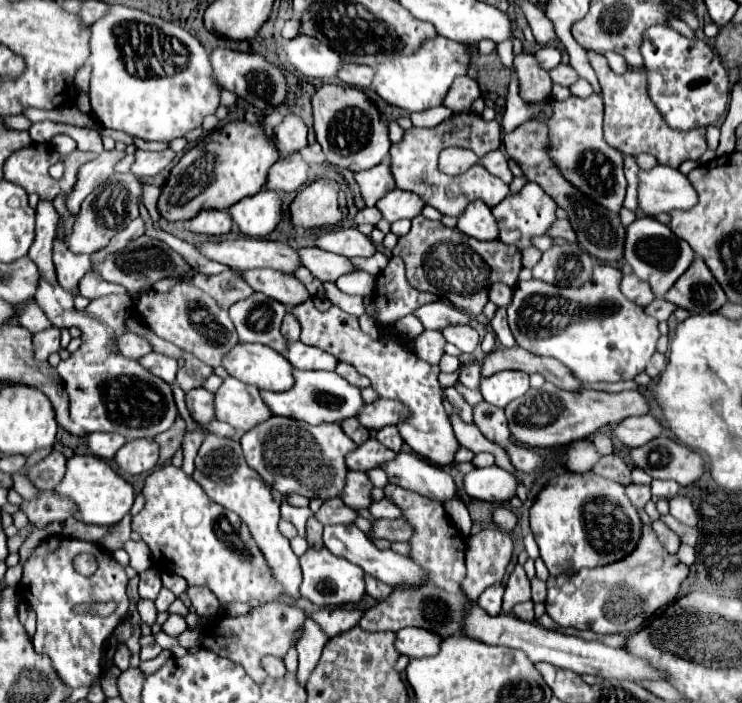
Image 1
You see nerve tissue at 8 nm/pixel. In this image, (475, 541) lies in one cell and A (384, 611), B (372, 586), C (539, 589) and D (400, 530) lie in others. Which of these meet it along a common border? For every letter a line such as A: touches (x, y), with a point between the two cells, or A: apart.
A: touches (465, 575)
B: apart
C: apart
D: apart

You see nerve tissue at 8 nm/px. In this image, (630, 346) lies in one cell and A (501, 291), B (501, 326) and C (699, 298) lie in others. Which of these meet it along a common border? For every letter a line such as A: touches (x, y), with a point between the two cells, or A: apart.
A: touches (512, 298)
B: touches (509, 327)
C: apart

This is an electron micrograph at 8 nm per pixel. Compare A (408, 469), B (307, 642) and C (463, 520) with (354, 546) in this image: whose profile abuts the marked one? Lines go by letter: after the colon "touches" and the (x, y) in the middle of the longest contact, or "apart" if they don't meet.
A: apart
B: apart
C: apart

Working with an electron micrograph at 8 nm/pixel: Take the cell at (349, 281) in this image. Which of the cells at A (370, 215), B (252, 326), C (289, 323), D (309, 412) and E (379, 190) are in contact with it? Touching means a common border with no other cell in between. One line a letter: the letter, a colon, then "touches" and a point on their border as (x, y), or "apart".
A: apart
B: apart
C: apart
D: apart
E: apart

